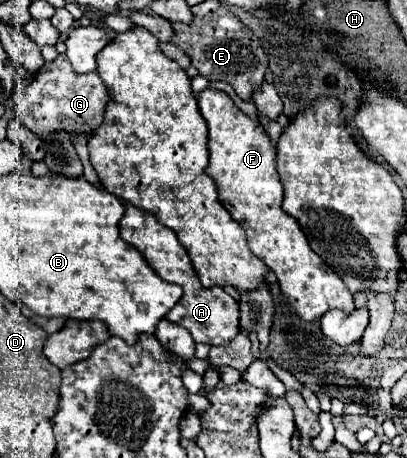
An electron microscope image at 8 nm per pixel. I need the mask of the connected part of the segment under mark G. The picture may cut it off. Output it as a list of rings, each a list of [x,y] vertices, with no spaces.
[[[59,54],[53,62],[45,62],[37,72],[35,80],[23,88],[23,98],[17,102],[17,118],[35,132],[41,140],[51,140],[55,132],[67,130],[71,142],[77,140],[79,134],[93,136],[103,122],[103,112],[109,102],[109,92],[105,82],[97,76],[97,72],[79,74],[71,68],[71,62],[65,54]]]

